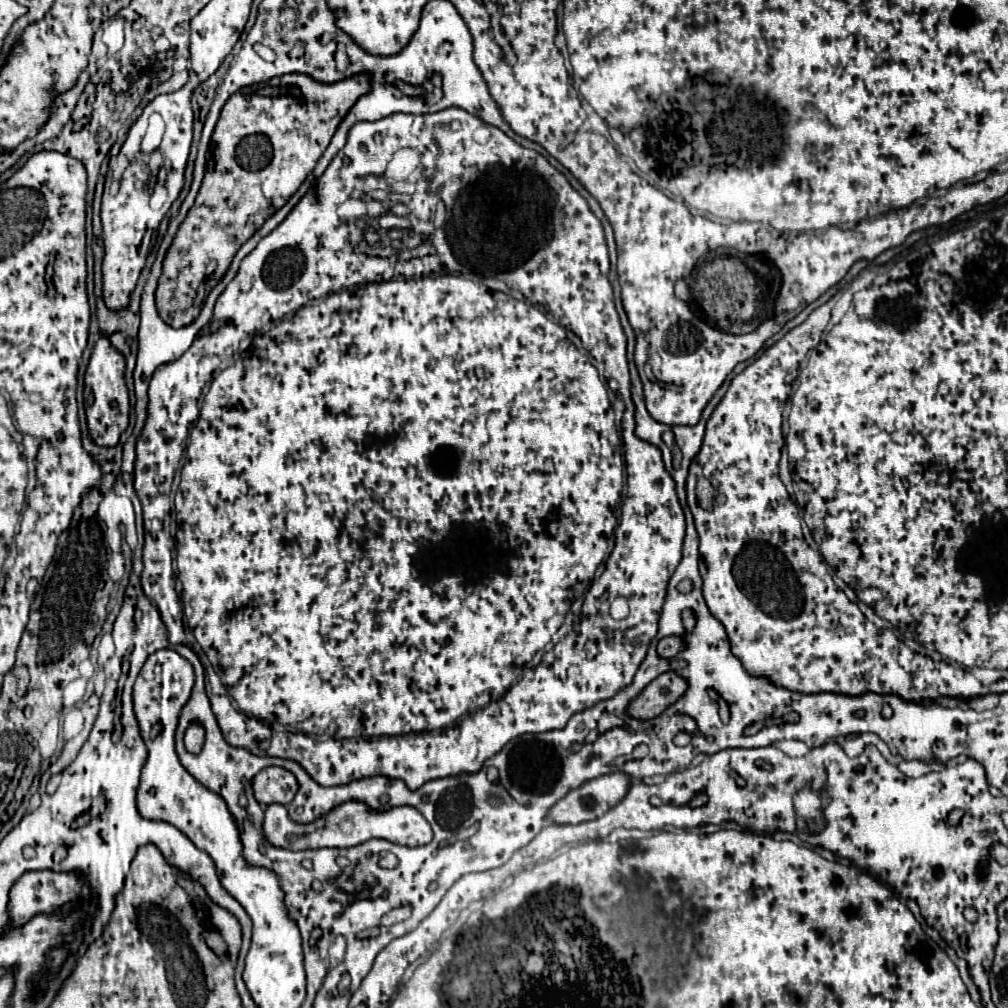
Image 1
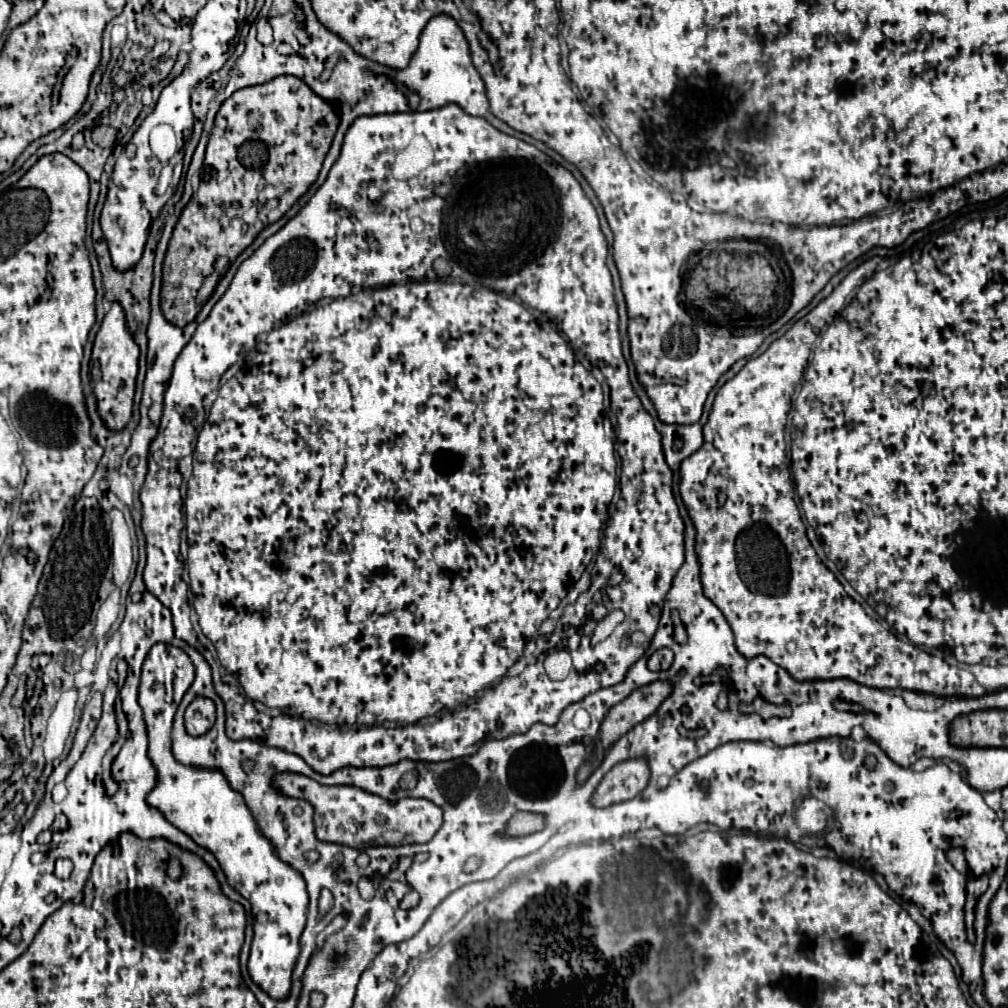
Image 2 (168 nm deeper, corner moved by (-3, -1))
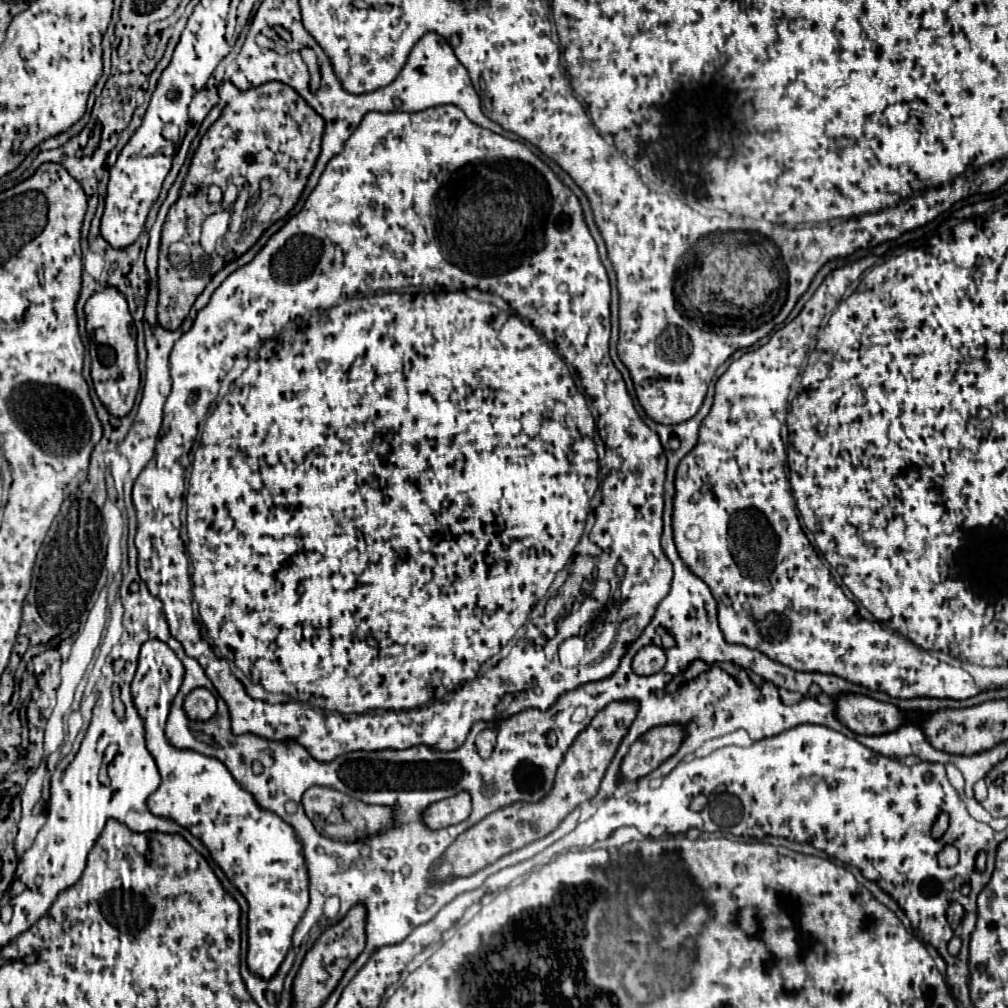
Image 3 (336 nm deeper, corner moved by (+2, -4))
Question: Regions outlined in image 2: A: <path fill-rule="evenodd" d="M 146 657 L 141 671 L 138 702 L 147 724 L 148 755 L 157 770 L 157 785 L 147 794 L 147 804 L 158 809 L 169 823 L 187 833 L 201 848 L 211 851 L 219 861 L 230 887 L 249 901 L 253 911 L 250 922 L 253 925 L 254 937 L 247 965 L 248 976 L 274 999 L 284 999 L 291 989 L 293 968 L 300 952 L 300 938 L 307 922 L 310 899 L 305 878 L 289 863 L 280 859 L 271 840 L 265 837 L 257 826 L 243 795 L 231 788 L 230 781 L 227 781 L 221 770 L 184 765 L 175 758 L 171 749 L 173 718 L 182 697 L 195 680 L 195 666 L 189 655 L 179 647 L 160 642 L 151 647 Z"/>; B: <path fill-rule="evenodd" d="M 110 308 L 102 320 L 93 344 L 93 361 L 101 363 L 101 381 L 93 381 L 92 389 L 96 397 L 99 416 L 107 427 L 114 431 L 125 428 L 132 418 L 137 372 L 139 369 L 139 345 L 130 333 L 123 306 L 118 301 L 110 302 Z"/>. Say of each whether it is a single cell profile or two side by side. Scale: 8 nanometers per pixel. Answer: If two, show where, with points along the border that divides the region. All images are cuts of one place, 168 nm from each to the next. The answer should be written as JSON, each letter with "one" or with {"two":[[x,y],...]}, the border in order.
{"A":"one","B":"one"}

